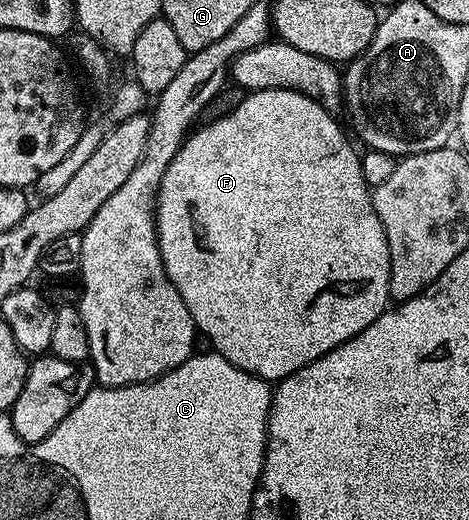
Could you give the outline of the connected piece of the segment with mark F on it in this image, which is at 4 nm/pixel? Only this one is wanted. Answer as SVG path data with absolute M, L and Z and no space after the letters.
M285 87L255 91L244 98L234 111L227 112L222 119L206 127L198 126L181 144L171 165L167 165L167 173L163 173L163 181L157 190L157 244L167 277L171 285L175 285L179 297L183 297L183 305L187 305L187 313L191 313L194 328L209 338L208 346L227 357L231 365L247 373L258 375L261 379L280 381L311 365L311 361L331 353L331 349L351 341L351 337L363 333L371 321L386 311L391 303L391 253L387 249L387 233L383 233L383 225L373 208L371 189L365 184L361 155L349 144L350 136L346 128L337 124L338 116L302 91L289 91Z

